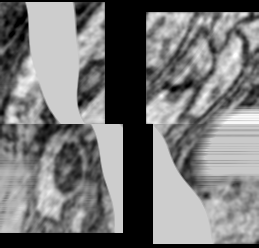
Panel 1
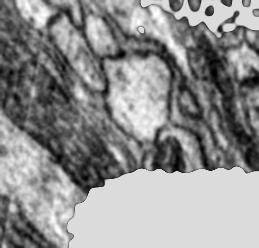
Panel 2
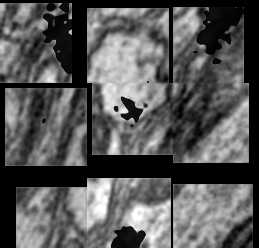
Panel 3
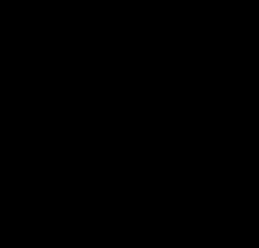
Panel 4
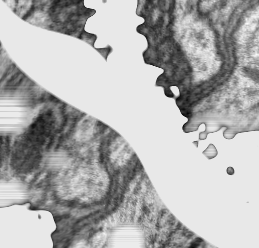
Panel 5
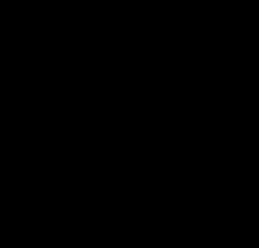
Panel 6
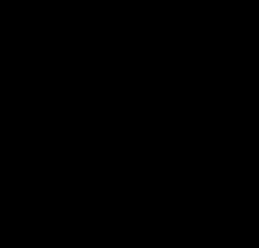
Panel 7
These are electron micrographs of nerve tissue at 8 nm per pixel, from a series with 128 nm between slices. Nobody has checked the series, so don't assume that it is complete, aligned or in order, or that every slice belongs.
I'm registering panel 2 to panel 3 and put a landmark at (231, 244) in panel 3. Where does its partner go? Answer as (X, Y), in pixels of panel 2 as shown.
(21, 226)

